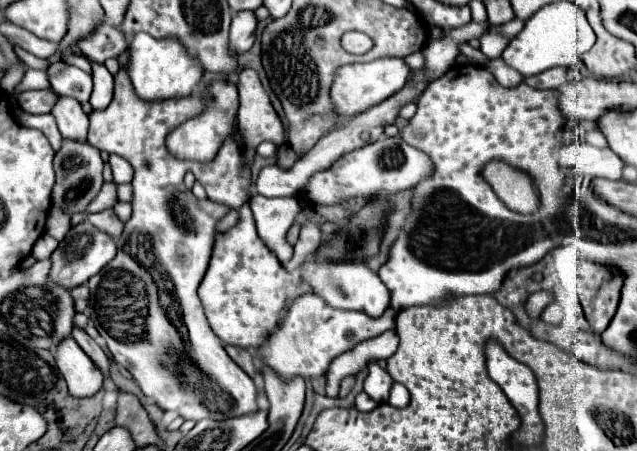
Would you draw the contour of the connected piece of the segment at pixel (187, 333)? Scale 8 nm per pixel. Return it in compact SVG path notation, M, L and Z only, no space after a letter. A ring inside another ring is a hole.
M124 64L118 72L114 100L108 108L90 112L88 130L88 142L92 146L120 154L134 168L132 216L116 240L118 254L100 274L88 280L90 318L106 340L114 360L134 376L142 392L162 410L174 410L184 420L194 422L202 418L226 420L258 412L258 388L254 380L226 354L222 340L208 326L196 294L208 270L216 224L230 208L238 210L248 202L252 184L250 168L232 136L230 144L222 144L218 154L208 162L180 160L166 150L166 136L202 112L204 96L198 92L176 100L140 100ZM188 170L202 182L210 200L196 200L192 190L184 186L184 174ZM146 252L154 264L142 262ZM112 274L128 274L126 278L132 282L114 282L112 290ZM144 288L148 294L148 314L142 318L140 290Z

